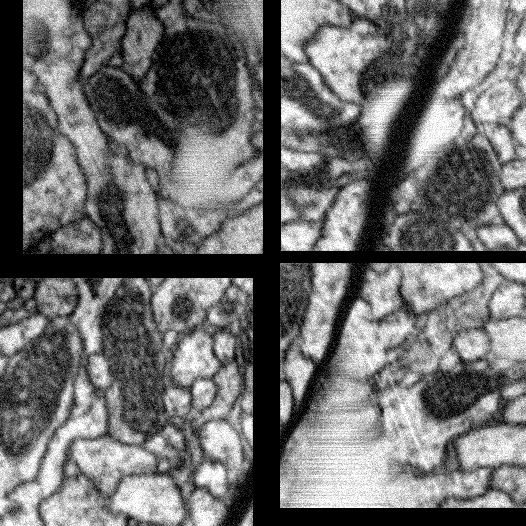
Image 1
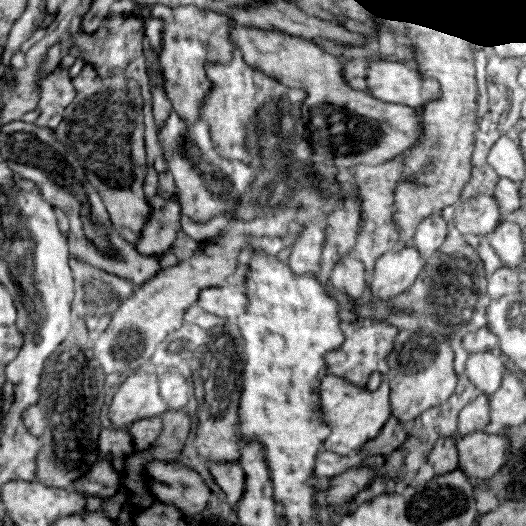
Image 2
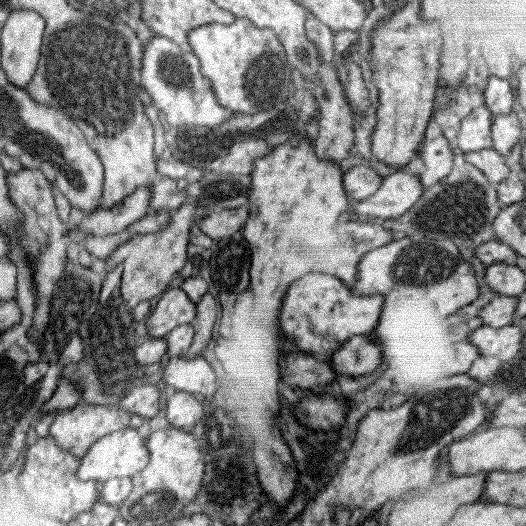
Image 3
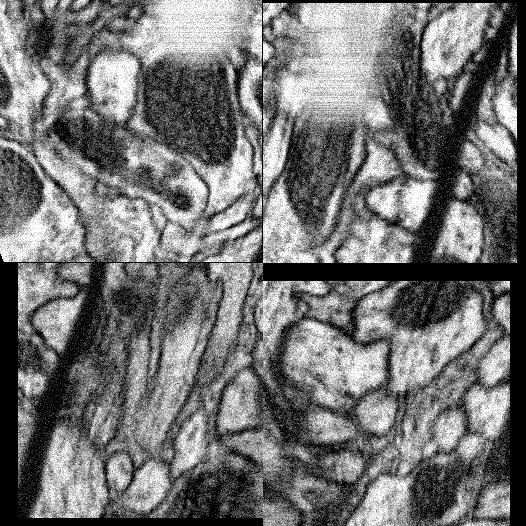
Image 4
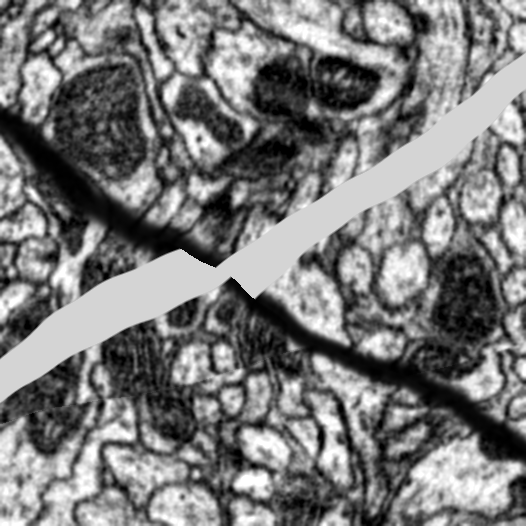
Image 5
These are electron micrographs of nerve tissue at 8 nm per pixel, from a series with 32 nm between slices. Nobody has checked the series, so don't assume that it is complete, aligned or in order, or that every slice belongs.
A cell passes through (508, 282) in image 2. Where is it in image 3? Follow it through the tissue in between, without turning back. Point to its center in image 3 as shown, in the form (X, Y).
(509, 191)

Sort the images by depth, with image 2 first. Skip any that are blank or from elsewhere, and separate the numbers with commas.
2, 5, 1, 4, 3

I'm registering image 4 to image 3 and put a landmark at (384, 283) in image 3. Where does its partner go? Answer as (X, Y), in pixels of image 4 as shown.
(382, 329)

